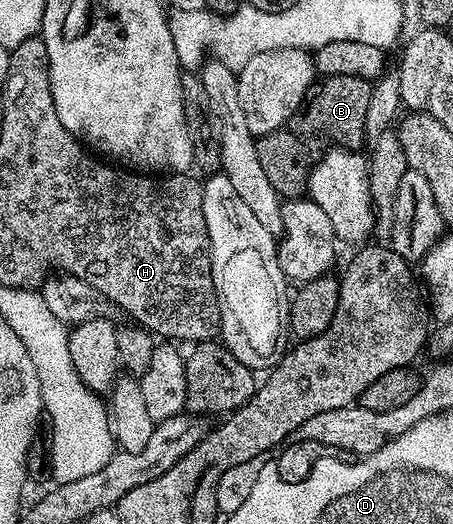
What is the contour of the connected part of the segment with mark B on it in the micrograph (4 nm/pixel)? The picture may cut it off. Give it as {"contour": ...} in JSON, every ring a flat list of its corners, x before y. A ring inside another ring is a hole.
{"contour":[[326,75,308,89,303,105,276,131,257,138,258,161,270,177,270,185,285,200,301,198,308,190,308,174,316,160,329,149,360,149,365,146,366,108,372,83,362,77]]}

